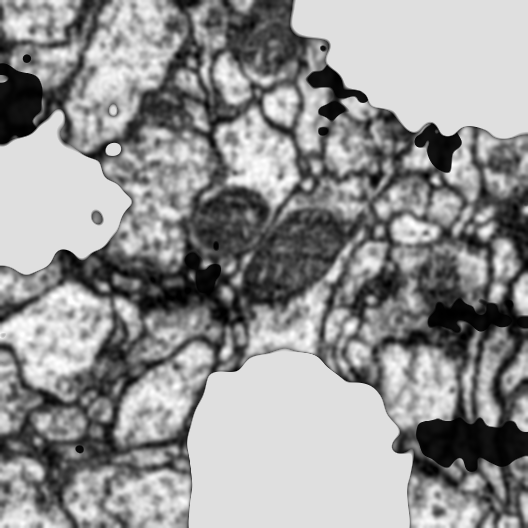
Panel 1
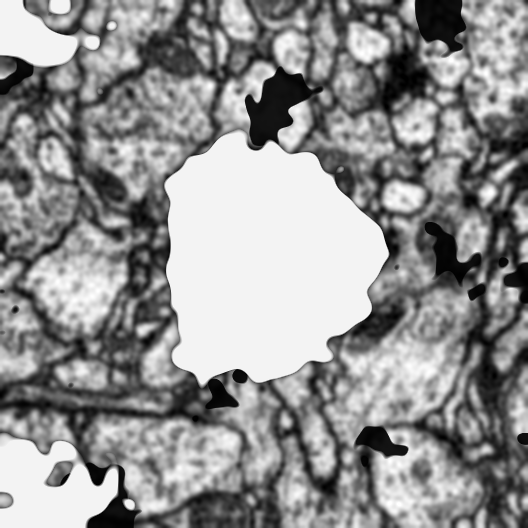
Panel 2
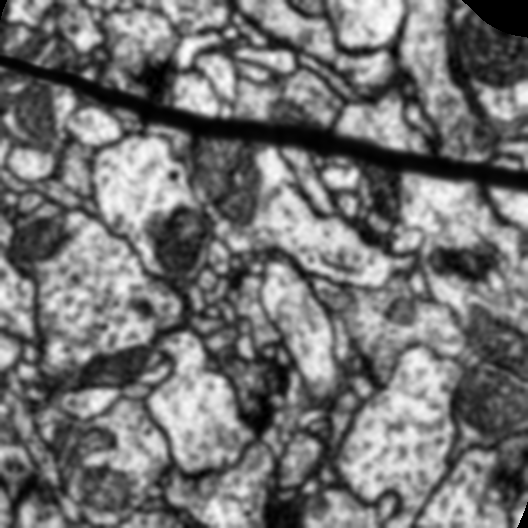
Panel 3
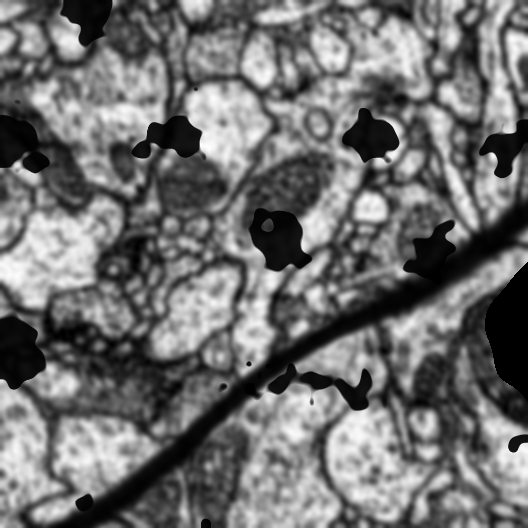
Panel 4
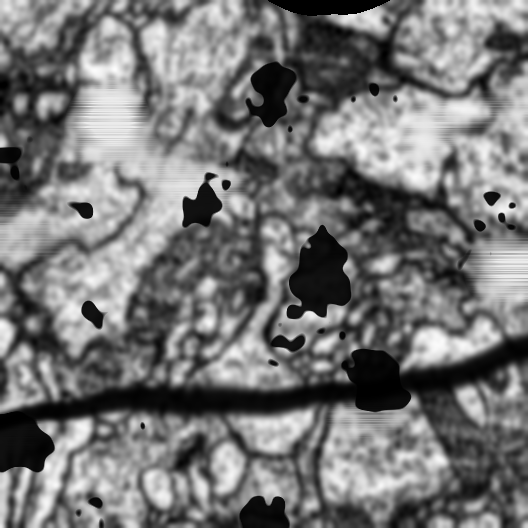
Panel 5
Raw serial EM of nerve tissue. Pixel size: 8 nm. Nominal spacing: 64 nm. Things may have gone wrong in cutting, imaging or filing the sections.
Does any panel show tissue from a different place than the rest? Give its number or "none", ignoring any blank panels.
none

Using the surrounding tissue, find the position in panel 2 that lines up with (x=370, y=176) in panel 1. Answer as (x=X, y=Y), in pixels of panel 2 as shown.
(x=383, y=117)

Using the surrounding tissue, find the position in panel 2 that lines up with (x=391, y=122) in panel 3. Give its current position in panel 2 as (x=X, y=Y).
(x=471, y=319)

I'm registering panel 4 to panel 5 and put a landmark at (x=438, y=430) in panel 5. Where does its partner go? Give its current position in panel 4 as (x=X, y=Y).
(x=47, y=128)

